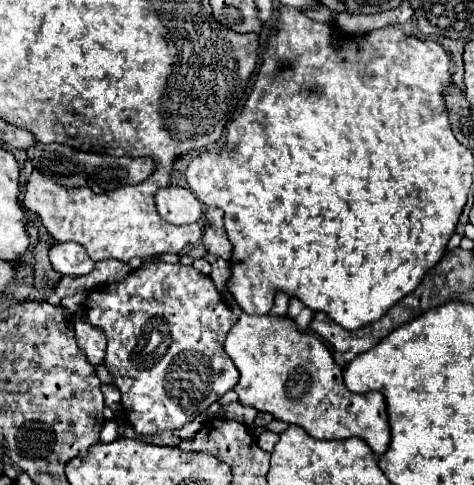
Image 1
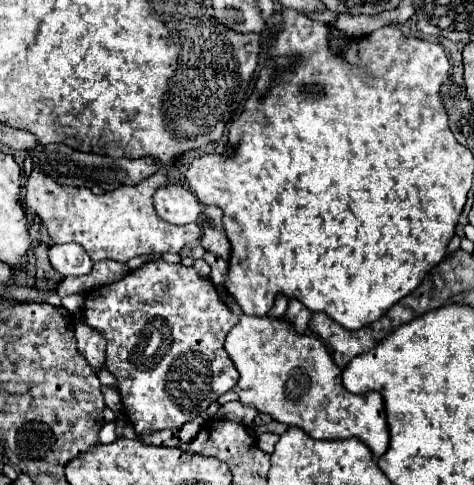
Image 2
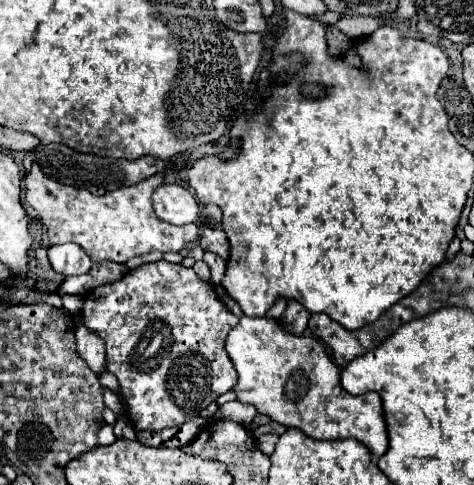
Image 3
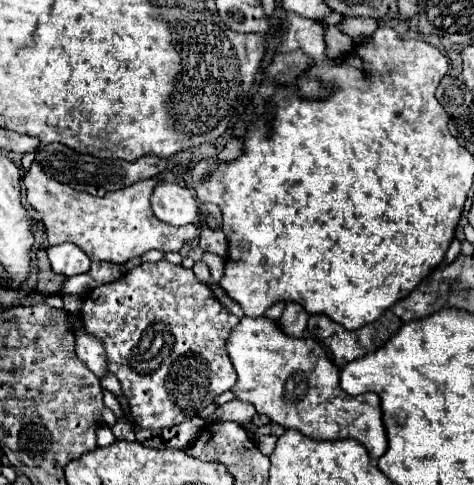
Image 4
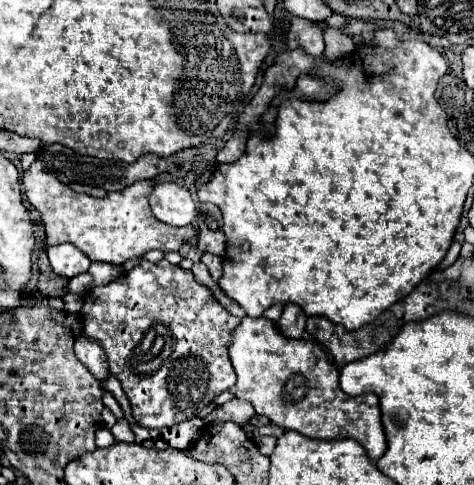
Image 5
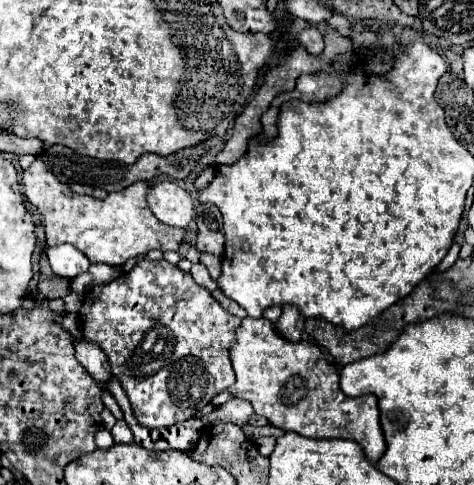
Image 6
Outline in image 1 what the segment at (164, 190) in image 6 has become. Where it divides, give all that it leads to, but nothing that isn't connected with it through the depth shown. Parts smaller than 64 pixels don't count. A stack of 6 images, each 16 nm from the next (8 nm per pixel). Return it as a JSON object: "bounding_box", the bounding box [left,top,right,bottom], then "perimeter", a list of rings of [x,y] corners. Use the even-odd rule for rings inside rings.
{"bounding_box":[156,186,204,224],"perimeter":[[[180,186],[162,188],[156,194],[156,208],[170,224],[192,224],[204,216],[202,202],[196,198],[196,194]]]}

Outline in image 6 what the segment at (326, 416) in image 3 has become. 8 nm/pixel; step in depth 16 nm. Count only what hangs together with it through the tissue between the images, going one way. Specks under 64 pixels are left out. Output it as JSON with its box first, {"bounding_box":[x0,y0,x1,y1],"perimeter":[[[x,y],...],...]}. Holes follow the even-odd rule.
{"bounding_box":[228,316,386,462],"perimeter":[[[246,316],[242,320],[242,324],[236,328],[236,338],[234,344],[230,348],[230,358],[232,358],[232,366],[236,372],[236,384],[228,388],[228,392],[236,398],[248,400],[254,408],[254,412],[258,416],[266,416],[270,420],[270,424],[282,428],[282,430],[292,430],[298,432],[306,438],[348,438],[348,440],[356,440],[370,462],[378,462],[380,456],[384,454],[386,448],[386,440],[380,428],[380,408],[378,408],[378,400],[372,394],[364,394],[358,398],[350,398],[344,396],[344,392],[340,390],[338,384],[338,370],[336,366],[332,366],[322,348],[314,342],[292,342],[292,340],[284,340],[284,336],[280,336],[280,332],[274,328],[274,324],[266,318],[250,318]]]}

